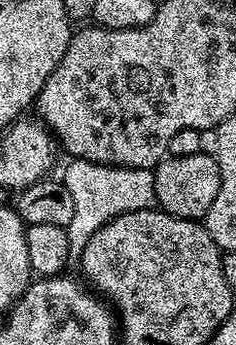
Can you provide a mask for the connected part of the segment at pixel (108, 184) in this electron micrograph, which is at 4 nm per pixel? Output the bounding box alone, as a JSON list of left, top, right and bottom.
[64,159,155,253]

